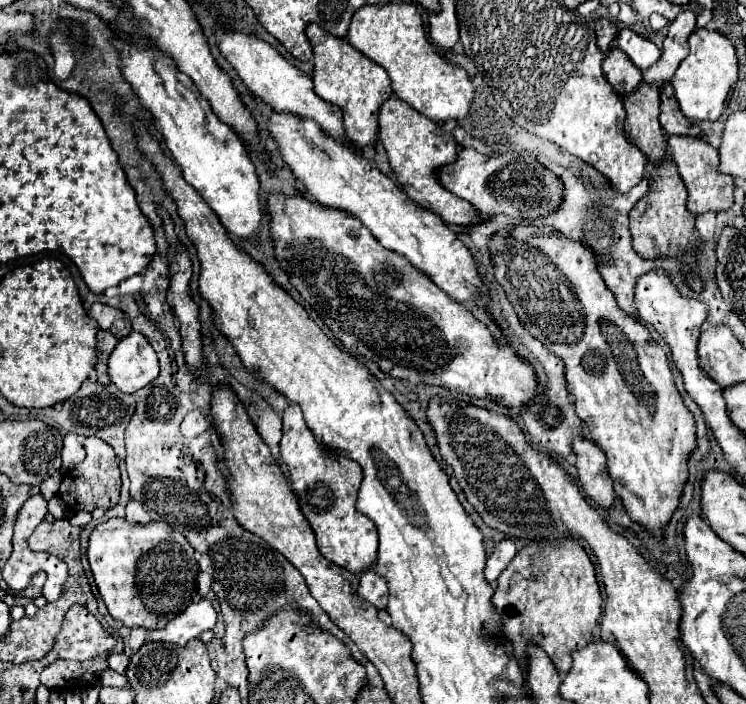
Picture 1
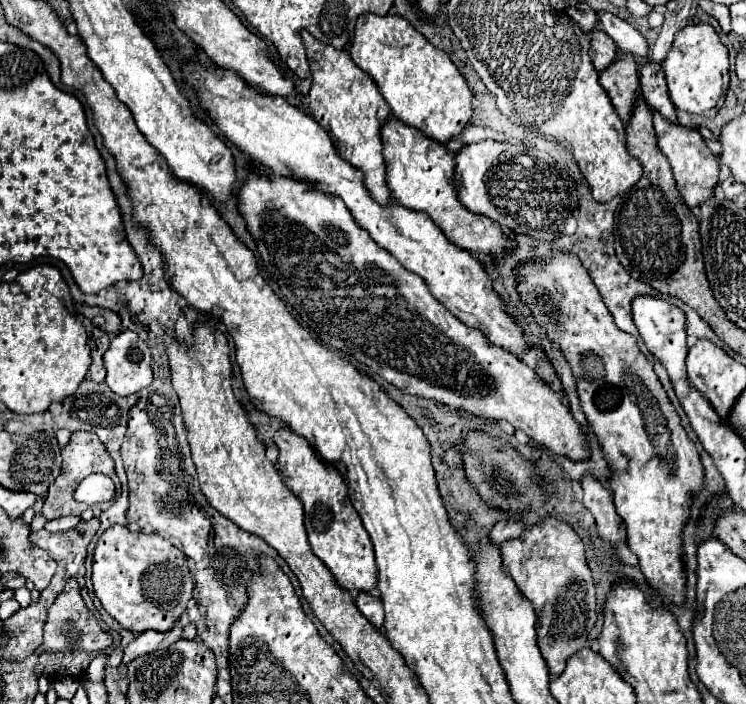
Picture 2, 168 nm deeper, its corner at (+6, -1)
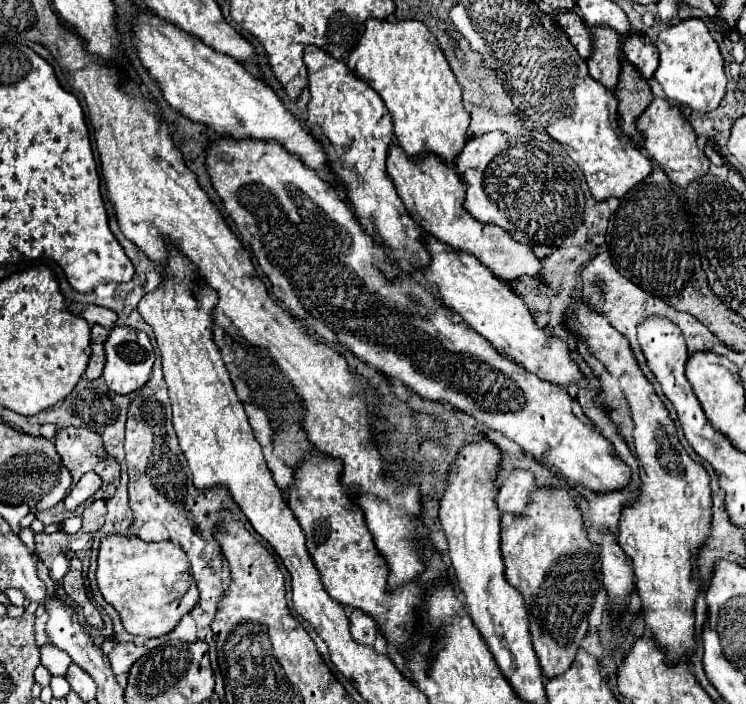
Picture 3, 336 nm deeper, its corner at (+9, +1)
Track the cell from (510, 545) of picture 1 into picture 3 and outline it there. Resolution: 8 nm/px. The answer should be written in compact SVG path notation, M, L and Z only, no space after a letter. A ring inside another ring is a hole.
M511 470L497 496L497 506L501 512L521 514L527 506L527 498L535 488L535 478L531 470Z

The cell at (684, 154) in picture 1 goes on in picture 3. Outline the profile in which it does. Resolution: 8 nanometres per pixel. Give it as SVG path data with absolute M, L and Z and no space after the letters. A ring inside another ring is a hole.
M653 98L649 108L641 112L637 118L639 132L643 136L645 152L665 170L665 174L681 188L687 188L689 182L709 172L709 158L697 144L697 134L691 128L689 120L681 114L679 106L671 106L665 98Z

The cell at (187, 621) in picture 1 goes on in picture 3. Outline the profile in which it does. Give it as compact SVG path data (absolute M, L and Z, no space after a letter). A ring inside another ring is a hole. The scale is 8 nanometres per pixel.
M119 642L119 644L111 650L111 654L107 654L113 674L129 672L129 668L137 662L137 658L139 658L145 650L147 650L145 646L139 646L139 644L135 644L135 642Z

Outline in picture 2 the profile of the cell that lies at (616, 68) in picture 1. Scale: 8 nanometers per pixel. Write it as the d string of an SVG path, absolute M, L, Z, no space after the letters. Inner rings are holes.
M602 30L592 32L592 46L590 46L590 58L594 62L594 68L598 72L606 70L610 64L618 58L618 48L614 46L612 38L606 36Z

